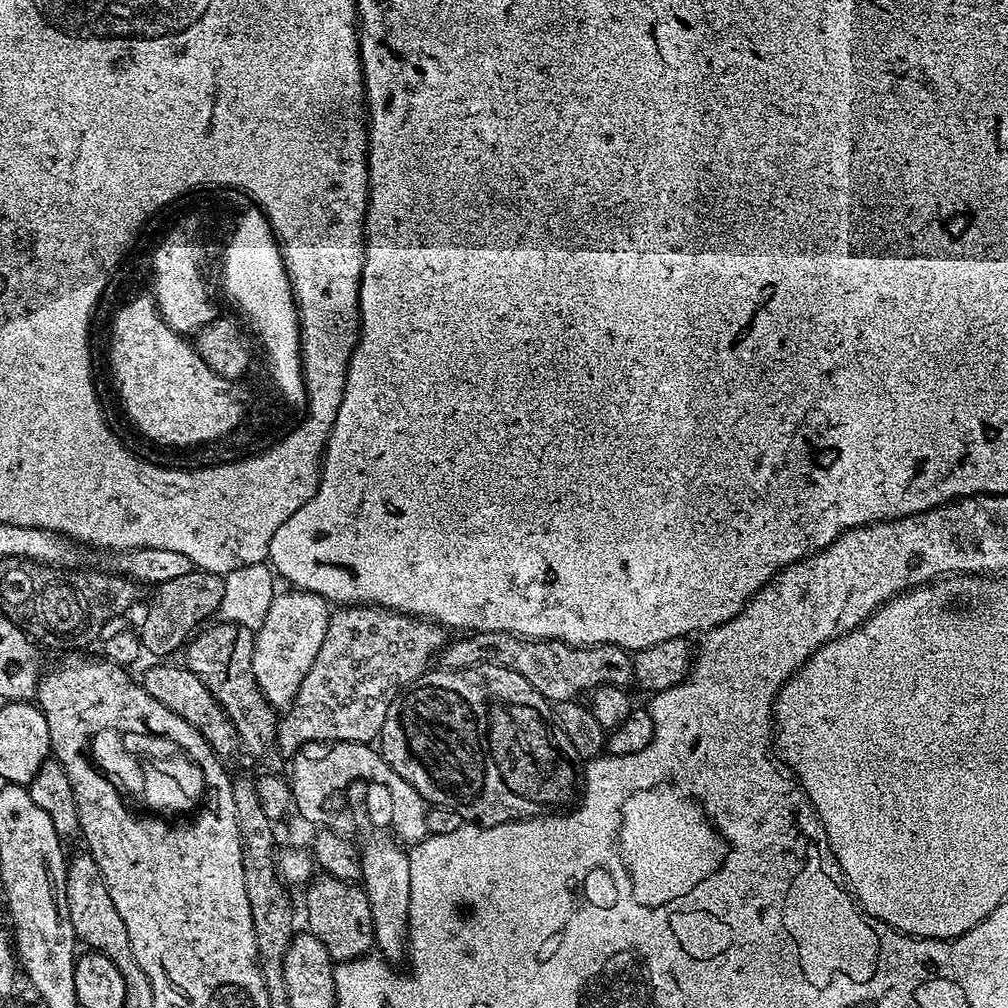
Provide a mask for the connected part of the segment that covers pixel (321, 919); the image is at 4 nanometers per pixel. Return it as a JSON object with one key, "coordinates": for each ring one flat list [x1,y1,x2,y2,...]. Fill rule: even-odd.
{"coordinates":[[330,875,313,879,306,892,306,928,327,948,333,961,357,960,374,946,372,912,367,894,361,885,347,883]]}

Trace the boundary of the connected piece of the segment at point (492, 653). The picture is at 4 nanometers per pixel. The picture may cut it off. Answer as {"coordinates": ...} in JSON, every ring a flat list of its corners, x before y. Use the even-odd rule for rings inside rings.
{"coordinates":[[474,632,459,637,461,640,449,643,438,657,440,668,469,668,475,664,501,664,526,678,538,694,542,694,549,702,576,700,579,692,591,693,598,687,610,686,627,689,633,683,632,659,627,651,613,644,596,644,592,648,573,648,557,640,529,640,522,636,505,632]]}

